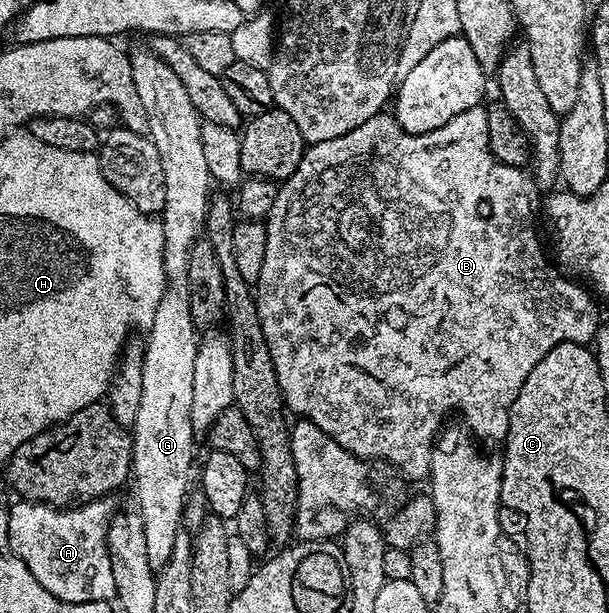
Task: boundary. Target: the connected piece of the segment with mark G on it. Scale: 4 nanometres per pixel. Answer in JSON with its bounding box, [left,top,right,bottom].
[130,47,214,570]

